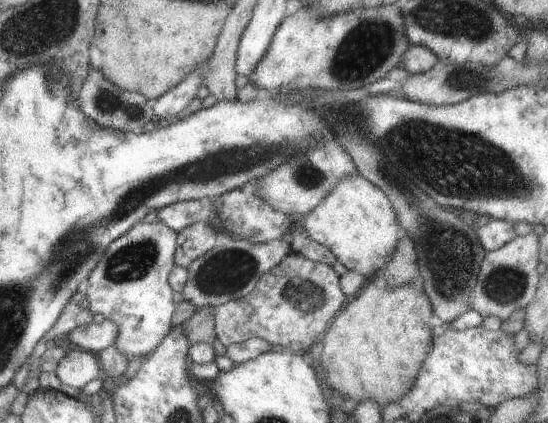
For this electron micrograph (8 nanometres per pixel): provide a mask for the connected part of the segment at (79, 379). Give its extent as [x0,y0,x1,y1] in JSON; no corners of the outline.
[55,348,100,390]

